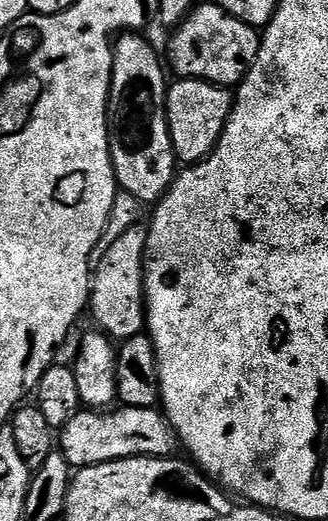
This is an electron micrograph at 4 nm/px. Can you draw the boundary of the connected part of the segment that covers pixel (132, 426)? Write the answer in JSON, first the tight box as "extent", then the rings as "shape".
{"extent":[57,405,177,471],"shape":[[[123,405],[110,411],[96,411],[84,407],[63,425],[57,437],[57,449],[71,464],[72,470],[78,471],[130,457],[169,457],[176,452],[177,438],[166,416],[158,408]]]}

